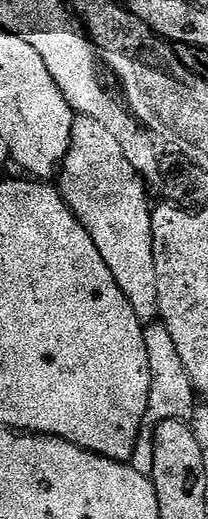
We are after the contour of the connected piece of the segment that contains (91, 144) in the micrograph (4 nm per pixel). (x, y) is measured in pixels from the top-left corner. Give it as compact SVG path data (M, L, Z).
M78 115L73 121L69 149L59 169L59 191L63 199L91 234L91 242L103 254L107 270L119 282L119 290L131 302L138 321L153 322L158 319L157 299L159 278L155 278L155 258L151 238L153 208L145 193L146 181L127 162L123 146L115 137L90 116Z

